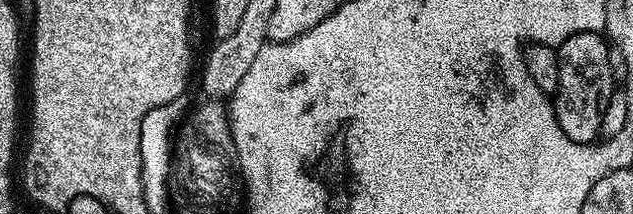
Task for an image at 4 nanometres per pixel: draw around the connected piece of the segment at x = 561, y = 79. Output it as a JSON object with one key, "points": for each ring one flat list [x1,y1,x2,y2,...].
{"points":[[587,31,574,33,555,48,558,87,554,94,554,106,558,125,562,125,562,133,566,133,570,141,592,145,601,138,602,113,606,113,606,101,610,101,614,90,614,74,607,53,609,44,601,32]]}

